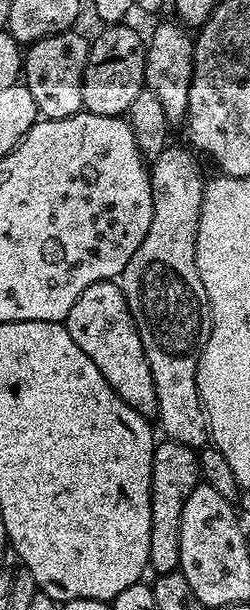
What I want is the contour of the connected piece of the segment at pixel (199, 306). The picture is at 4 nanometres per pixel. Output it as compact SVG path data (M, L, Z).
M168 143L158 159L150 162L154 203L150 231L146 231L142 247L130 255L130 263L118 278L150 363L150 375L154 375L159 432L161 429L167 440L197 451L210 441L196 376L198 359L212 326L206 287L202 287L196 266L196 232L206 184L199 159L191 148Z

